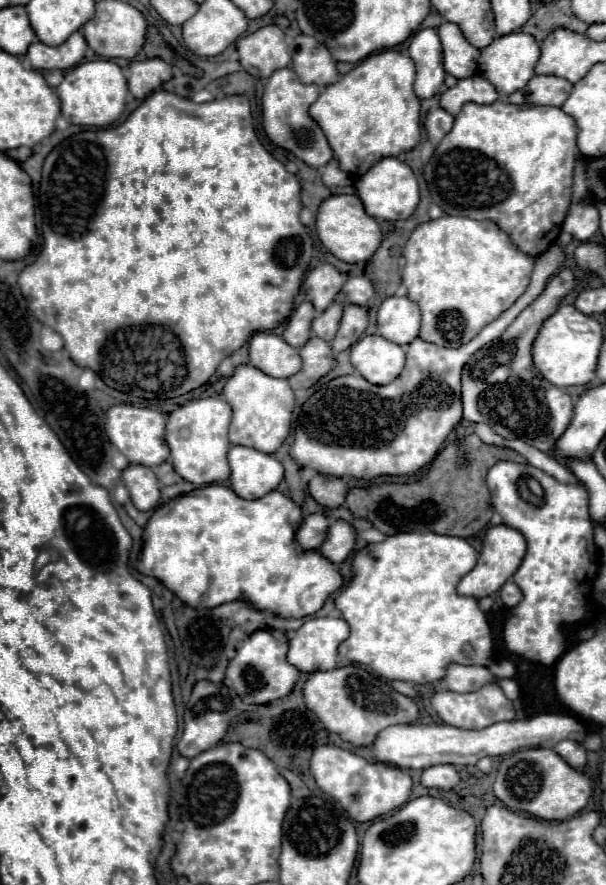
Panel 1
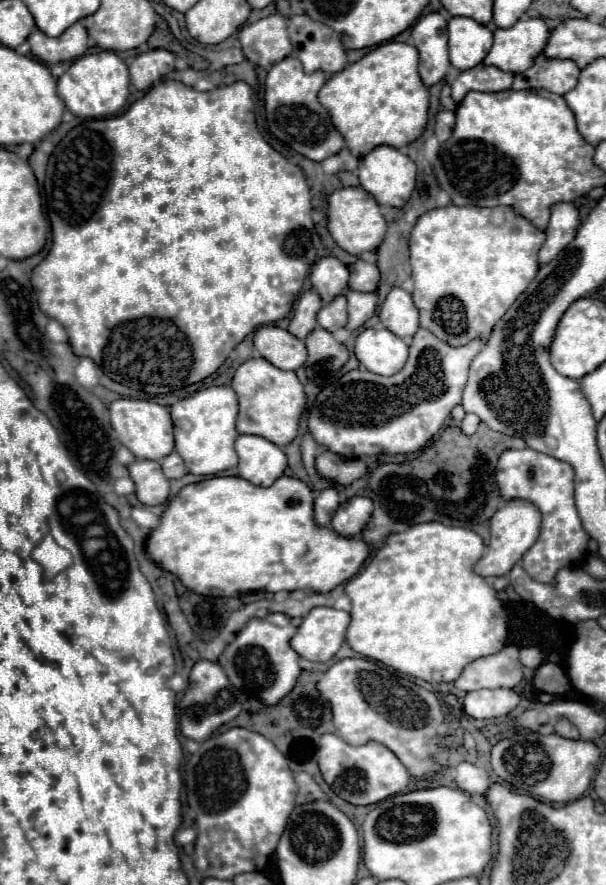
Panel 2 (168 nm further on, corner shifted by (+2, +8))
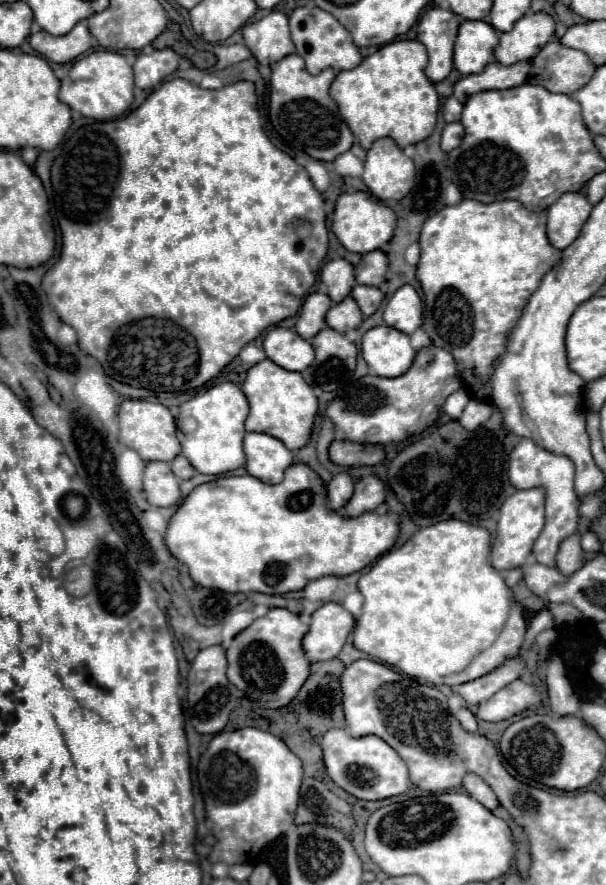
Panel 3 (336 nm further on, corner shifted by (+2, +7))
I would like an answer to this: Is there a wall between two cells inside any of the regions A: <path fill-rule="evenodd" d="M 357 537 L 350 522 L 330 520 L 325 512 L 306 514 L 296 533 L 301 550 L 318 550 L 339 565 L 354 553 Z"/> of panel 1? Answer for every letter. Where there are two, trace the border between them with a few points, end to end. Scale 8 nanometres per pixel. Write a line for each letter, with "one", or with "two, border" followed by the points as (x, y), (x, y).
A: two, border (331, 520), (328, 524), (326, 535), (318, 549)

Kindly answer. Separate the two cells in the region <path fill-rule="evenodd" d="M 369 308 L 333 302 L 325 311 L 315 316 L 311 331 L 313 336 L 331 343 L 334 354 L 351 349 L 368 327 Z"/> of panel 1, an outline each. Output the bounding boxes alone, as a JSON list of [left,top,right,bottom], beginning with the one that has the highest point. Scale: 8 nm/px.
[[311,302,343,343],[331,304,369,354]]

